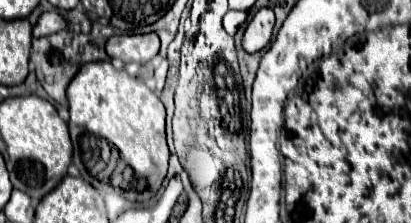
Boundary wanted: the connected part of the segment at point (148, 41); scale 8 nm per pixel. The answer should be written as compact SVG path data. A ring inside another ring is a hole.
M156 33L148 35L116 35L106 43L108 57L118 57L124 63L148 63L158 55L160 39Z

